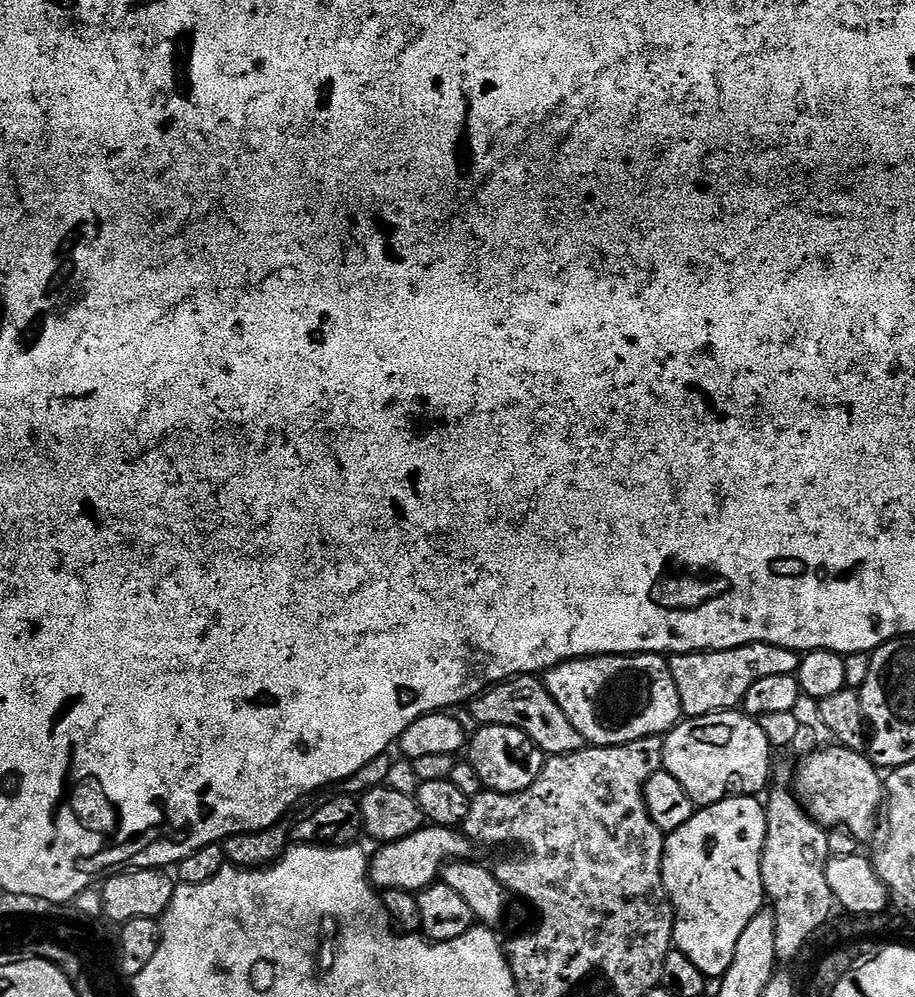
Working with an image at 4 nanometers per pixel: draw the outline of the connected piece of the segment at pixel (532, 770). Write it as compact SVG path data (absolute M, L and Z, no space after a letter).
M485 724L475 730L466 744L466 760L478 770L478 778L482 778L487 791L521 792L535 782L544 768L546 753L529 736L510 726Z

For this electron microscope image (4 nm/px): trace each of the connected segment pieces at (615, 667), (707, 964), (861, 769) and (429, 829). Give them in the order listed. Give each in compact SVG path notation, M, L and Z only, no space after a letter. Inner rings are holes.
M633 654L631 656L584 656L581 660L568 660L556 668L550 668L542 676L550 698L562 706L566 718L574 730L582 734L585 745L593 748L613 748L626 742L634 742L647 736L663 737L672 731L682 719L678 686L674 686L674 674L668 660L660 654Z
M727 796L725 800L719 800L717 804L710 804L701 807L686 822L686 826L678 826L678 830L667 833L664 842L664 857L662 858L662 878L664 879L664 889L668 895L668 901L672 903L674 913L674 927L672 929L672 938L674 941L675 951L686 954L698 970L709 978L719 978L730 970L730 962L734 962L734 949L738 947L738 938L742 938L742 930L750 926L750 918L754 918L765 907L766 897L764 894L764 883L762 882L762 850L766 842L766 808L763 803L755 796Z
M831 747L810 753L797 766L795 795L804 809L826 830L845 828L850 835L864 840L876 832L876 811L881 810L886 800L884 780L864 752Z
M425 826L410 834L410 838L402 838L393 844L386 844L377 847L375 856L370 860L370 879L377 889L387 890L390 888L401 888L407 892L419 894L424 888L429 888L431 884L437 883L445 864L471 857L474 845L463 831L454 828L437 828L435 826Z

